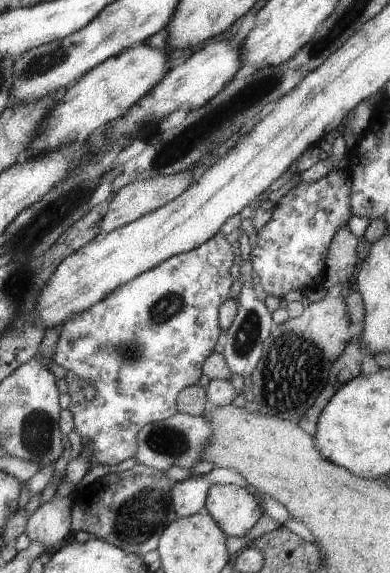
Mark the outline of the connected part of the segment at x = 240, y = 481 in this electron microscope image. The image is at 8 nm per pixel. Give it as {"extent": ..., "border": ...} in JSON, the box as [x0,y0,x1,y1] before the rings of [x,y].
{"extent":[172,467,248,519],"border":[[[221,467],[214,468],[207,474],[198,476],[191,475],[189,478],[186,478],[186,480],[182,480],[182,482],[174,483],[174,488],[172,488],[172,507],[174,508],[176,519],[186,518],[201,512],[204,507],[206,490],[208,490],[212,484],[223,484],[224,482],[242,488],[248,487],[246,480],[244,480],[244,476],[240,476],[240,474],[238,474],[238,472],[234,472],[234,470]]]}

